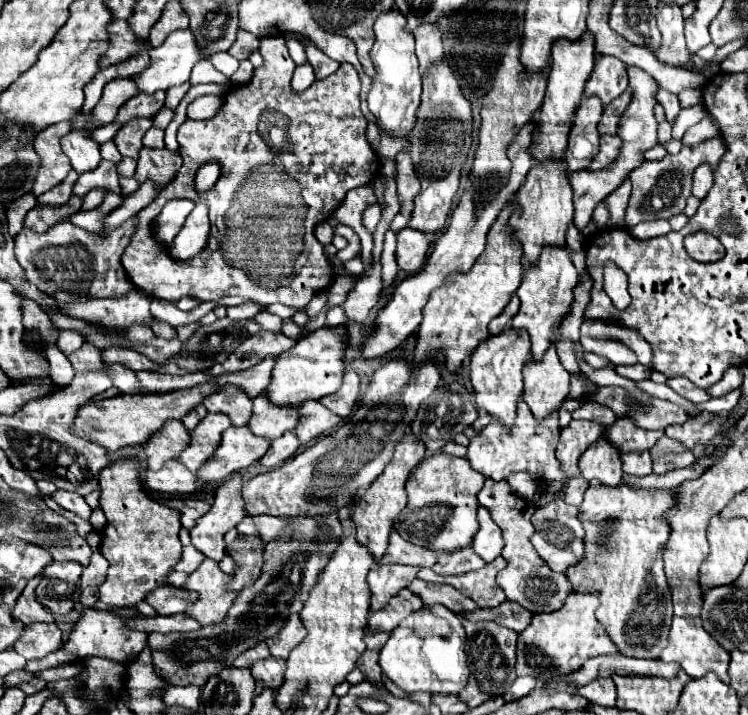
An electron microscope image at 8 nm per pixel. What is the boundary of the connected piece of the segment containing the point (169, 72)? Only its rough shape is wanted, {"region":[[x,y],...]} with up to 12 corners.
{"region":[[191,28],[149,50],[133,76],[147,94],[187,82],[205,58]]}

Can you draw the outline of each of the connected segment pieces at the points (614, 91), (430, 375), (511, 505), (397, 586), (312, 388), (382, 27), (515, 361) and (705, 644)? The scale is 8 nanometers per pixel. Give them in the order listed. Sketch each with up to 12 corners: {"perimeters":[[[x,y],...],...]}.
{"perimeters":[[[597,56],[585,94],[609,104],[627,88],[625,64]],[[387,362],[361,410],[243,484],[247,512],[353,506],[441,374]],[[501,480],[479,504],[503,530],[497,584],[533,614],[563,606],[571,584],[535,552],[535,504]],[[375,566],[369,576],[371,614],[407,588],[419,568]],[[347,324],[305,334],[279,356],[267,398],[321,400],[339,390]],[[397,12],[375,20],[367,96],[381,128],[407,136],[421,104],[415,40]],[[507,328],[471,354],[481,410],[515,422],[529,358],[525,330]],[[675,616],[663,662],[729,682],[729,654],[699,618]]]}

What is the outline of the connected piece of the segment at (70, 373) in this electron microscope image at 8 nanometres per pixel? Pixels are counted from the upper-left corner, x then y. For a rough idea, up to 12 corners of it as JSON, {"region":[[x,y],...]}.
{"region":[[57,344],[44,351],[49,376],[68,386],[75,371]]}

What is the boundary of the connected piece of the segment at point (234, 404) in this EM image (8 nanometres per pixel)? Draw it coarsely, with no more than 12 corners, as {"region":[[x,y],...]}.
{"region":[[225,386],[203,400],[209,412],[229,414],[233,426],[251,420],[251,398]]}

